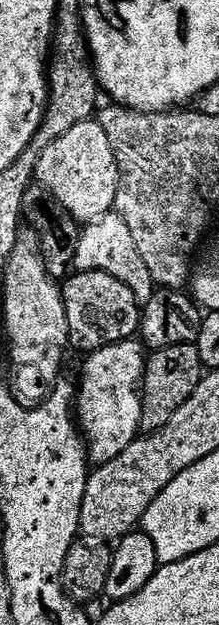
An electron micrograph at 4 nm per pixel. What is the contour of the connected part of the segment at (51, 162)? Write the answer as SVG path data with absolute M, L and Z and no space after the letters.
M88 121L73 125L65 137L57 137L35 166L34 182L39 183L79 222L88 227L97 225L106 215L115 211L115 198L121 190L121 168L113 145L102 122Z

